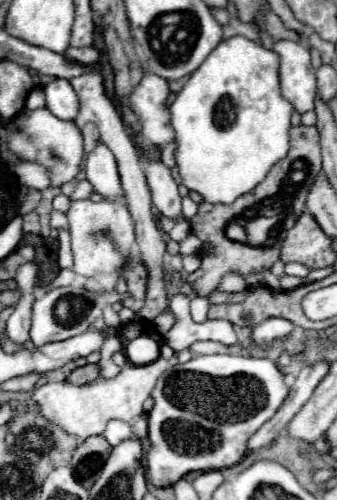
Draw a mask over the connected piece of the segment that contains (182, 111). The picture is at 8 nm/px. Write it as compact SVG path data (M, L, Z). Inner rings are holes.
M244 36L222 40L204 64L190 76L170 106L172 128L176 132L176 164L182 182L212 204L232 204L240 194L250 192L260 184L270 168L288 154L288 132L292 104L284 100L278 78L278 56Z

